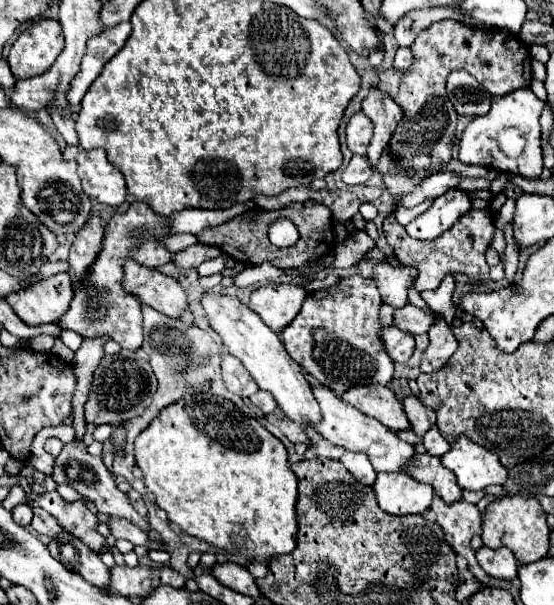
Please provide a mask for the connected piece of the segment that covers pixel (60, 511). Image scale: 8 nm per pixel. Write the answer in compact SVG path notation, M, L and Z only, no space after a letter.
M47 491L47 493L25 493L27 495L27 505L31 507L41 507L49 511L71 535L81 539L91 551L99 551L105 545L105 537L97 533L97 517L95 513L83 503L67 503L57 491Z

